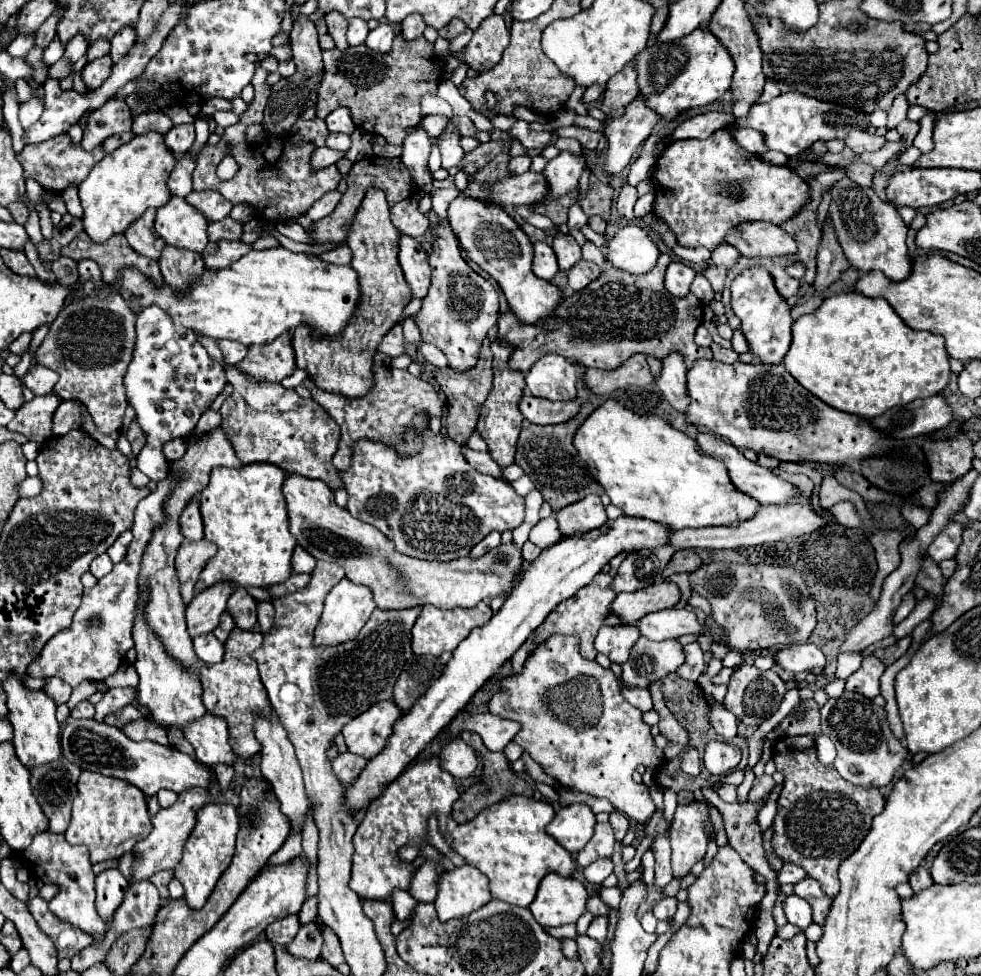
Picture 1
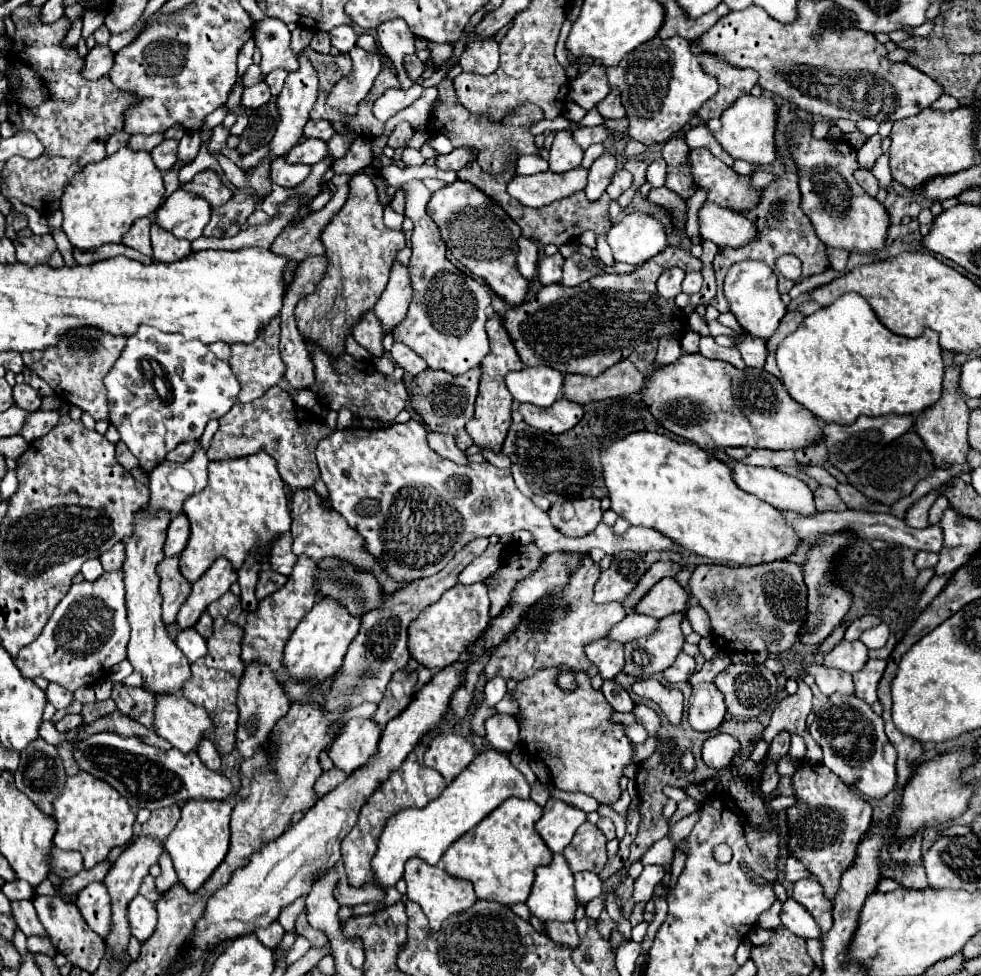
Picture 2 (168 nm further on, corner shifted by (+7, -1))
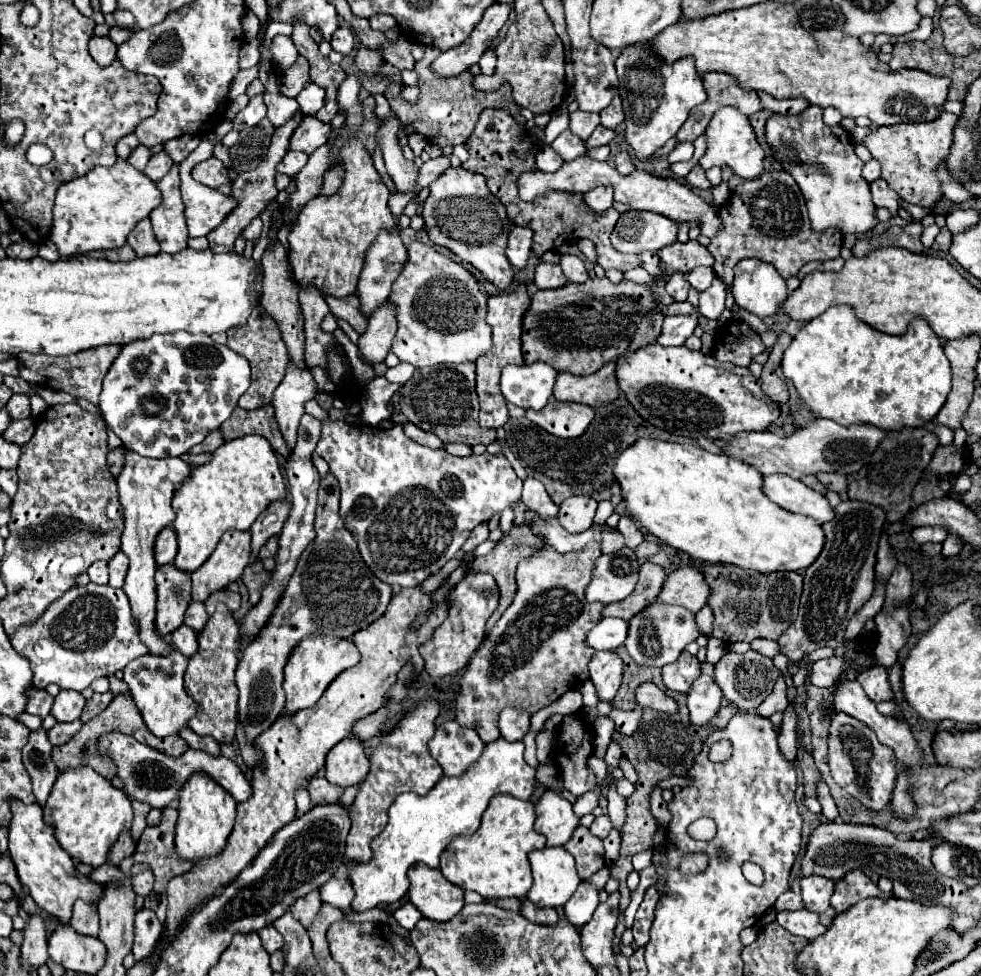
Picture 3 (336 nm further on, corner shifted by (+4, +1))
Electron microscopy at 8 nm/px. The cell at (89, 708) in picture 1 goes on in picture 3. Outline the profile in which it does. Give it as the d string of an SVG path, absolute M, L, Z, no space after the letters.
M75 720L75 722L59 722L59 724L55 724L47 734L49 734L49 740L51 740L51 744L65 744L65 742L69 742L77 732L79 732L79 728L83 726L83 722L81 720Z

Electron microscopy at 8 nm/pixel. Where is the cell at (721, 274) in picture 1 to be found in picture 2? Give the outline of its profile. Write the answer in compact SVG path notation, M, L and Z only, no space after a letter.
M668 248L632 274L600 274L574 288L564 284L544 286L532 300L510 308L504 314L504 326L526 366L546 364L564 374L598 376L628 358L638 344L662 334L678 334L684 322L682 308L674 306L674 300L662 298L656 290L658 276L672 266L680 266L684 272L702 268L700 260L688 250Z

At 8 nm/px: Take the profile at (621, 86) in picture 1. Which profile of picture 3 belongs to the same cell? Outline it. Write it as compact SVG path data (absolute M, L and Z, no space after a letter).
M615 96L613 102L611 102L605 110L599 112L599 116L601 116L601 124L603 124L605 128L613 128L613 130L615 130L615 128L625 120L625 116L623 116L623 106L621 106L621 98Z

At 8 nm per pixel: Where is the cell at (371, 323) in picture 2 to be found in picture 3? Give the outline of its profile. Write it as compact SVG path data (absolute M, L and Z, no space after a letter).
M349 296L349 298L327 298L327 304L331 308L331 314L335 318L341 318L345 322L349 322L357 334L363 334L369 326L369 318L363 316L361 312L361 304L357 296Z

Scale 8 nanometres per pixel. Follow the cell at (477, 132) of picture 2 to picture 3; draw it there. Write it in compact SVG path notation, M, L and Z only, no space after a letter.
M427 46L425 56L415 64L415 72L419 74L419 102L417 104L407 104L401 98L401 84L389 84L389 88L385 90L385 98L389 100L393 112L399 116L399 120L405 124L405 132L417 132L423 134L431 144L439 144L439 146L455 146L455 144L465 144L469 140L469 136L473 134L473 128L479 120L479 114L485 108L501 108L507 110L515 122L525 128L527 120L521 114L521 106L513 100L511 96L511 88L503 86L503 90L499 92L479 92L475 88L471 88L471 74L469 72L461 72L453 78L443 78L439 74L433 72L431 64L433 60L441 54L439 48L435 46Z

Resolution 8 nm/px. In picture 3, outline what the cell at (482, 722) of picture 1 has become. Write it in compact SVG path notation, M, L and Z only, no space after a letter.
M505 708L499 714L499 730L507 742L521 740L529 732L529 714L515 708Z

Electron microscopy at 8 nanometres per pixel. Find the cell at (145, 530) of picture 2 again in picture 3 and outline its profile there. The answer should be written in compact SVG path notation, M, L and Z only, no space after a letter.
M127 452L125 468L117 478L119 484L119 500L125 516L125 530L121 536L121 550L127 554L129 570L125 576L123 592L127 594L133 610L133 618L139 628L139 638L147 646L147 650L155 656L165 656L173 652L173 646L167 644L159 632L155 630L155 580L153 574L157 570L155 562L155 538L159 532L175 520L175 512L171 508L171 500L175 490L183 484L183 480L191 474L189 464L181 458L143 458L135 452Z

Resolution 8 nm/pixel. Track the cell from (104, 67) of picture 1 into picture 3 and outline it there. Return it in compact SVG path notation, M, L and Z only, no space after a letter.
M93 36L89 40L89 54L91 58L99 64L99 66L109 66L113 60L115 60L115 54L117 54L117 46L107 38L99 38L99 36Z

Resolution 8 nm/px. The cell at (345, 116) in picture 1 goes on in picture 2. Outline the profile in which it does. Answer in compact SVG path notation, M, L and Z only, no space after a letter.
M308 120L304 126L304 138L320 138L320 140L328 140L334 134L330 122L324 120Z

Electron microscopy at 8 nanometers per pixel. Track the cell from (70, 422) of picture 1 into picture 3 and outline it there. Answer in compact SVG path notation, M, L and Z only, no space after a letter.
M25 418L25 420L13 420L11 428L7 428L3 438L21 446L27 444L33 434L35 434L35 418Z

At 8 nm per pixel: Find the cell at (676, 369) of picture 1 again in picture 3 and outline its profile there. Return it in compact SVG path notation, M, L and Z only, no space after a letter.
M697 310L689 316L665 316L663 322L663 330L661 336L657 338L657 342L661 346L683 346L687 336L693 334L695 326L697 326Z

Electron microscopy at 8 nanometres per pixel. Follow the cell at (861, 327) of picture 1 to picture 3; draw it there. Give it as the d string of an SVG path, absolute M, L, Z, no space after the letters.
M849 304L831 306L821 316L807 322L785 350L781 368L785 378L795 384L801 400L813 414L819 418L831 418L841 426L871 422L883 430L901 430L903 426L917 428L937 416L951 390L949 360L943 354L939 338L925 320L915 318L909 332L903 336L891 336L859 320Z

